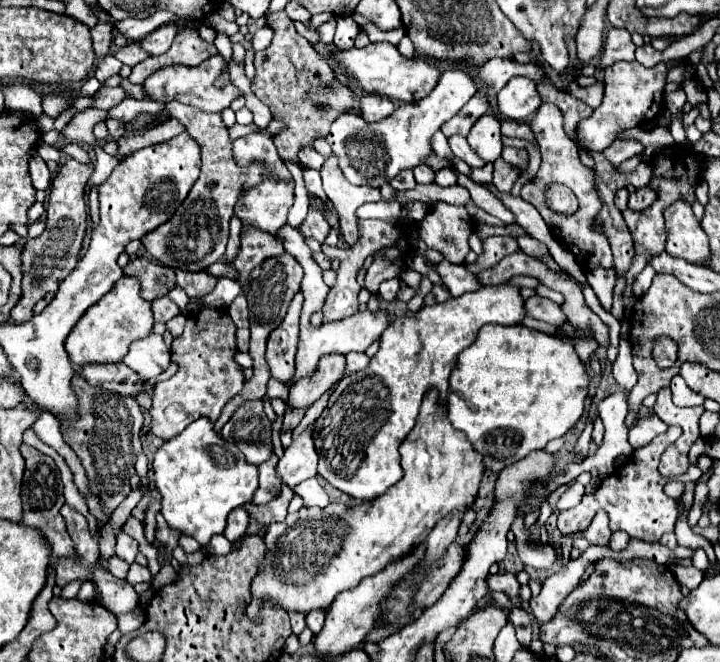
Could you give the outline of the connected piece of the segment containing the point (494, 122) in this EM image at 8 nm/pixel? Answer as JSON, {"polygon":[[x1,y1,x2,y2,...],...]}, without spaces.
{"polygon":[[493,113,483,115,469,131,467,141,471,149,485,161,493,163,501,155,501,131,499,131,499,119]]}

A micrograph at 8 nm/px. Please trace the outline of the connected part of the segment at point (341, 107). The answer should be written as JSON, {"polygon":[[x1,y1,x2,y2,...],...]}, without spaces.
{"polygon":[[267,11,265,17,275,29,275,37,265,51,255,53,257,75,251,83,251,91,271,109,273,119,285,125,285,129,273,137,279,155,283,159,295,161,301,171,305,171,307,167,299,163,297,153,305,147,313,147,315,139,325,137,331,123,339,115,351,113,351,107,359,97,353,89,345,87,335,79,335,73,329,67,329,59,325,59,325,51,321,49,321,53,317,53,313,49,313,43,297,33,293,21,287,17,285,11]]}

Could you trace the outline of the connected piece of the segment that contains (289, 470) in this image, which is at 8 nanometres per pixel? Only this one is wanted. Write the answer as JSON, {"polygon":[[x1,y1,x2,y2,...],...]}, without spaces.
{"polygon":[[311,427,285,449,283,457,279,457,277,475,289,489,295,489,301,481,317,475,317,453,313,451]]}

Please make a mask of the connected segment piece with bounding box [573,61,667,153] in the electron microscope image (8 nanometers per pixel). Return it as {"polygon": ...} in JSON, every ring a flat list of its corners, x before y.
{"polygon":[[617,61,603,69,603,85,605,85,605,97,603,103,593,111,591,117,585,121,579,121,575,129,575,143,585,153,601,153,607,149,621,127,637,127,647,121,655,121,663,107,663,87,665,87,665,75,667,67,665,63,657,63,655,67,643,67,637,61]]}

